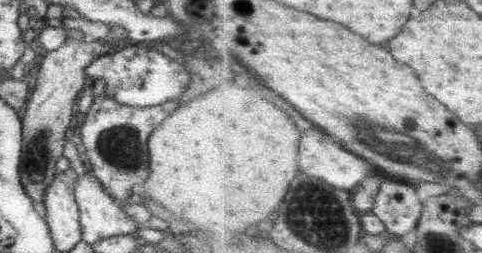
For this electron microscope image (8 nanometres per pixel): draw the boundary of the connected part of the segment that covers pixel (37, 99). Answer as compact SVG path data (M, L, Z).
M86 37L84 41L67 38L58 49L40 55L41 64L36 73L32 95L26 104L21 120L21 161L18 172L20 186L37 210L43 214L43 190L54 179L56 160L62 156L62 143L66 138L66 128L72 120L72 106L84 89L85 68L100 55L116 50L116 44L105 39L94 41Z

